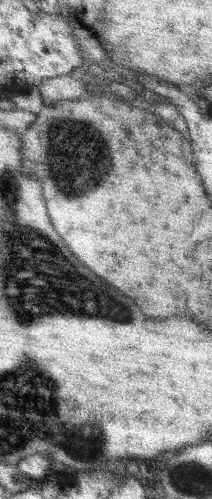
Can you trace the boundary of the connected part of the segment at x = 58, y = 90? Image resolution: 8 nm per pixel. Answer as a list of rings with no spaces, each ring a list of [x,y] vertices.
[[[70,75],[48,78],[34,86],[42,96],[43,104],[53,105],[61,100],[76,100],[85,97],[84,83]]]

